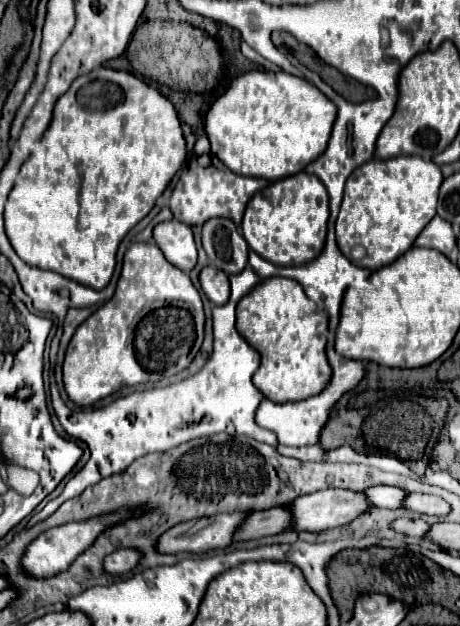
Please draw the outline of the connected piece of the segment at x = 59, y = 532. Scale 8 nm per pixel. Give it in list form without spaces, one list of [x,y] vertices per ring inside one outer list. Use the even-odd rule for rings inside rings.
[[[121,511],[121,513],[113,513],[109,517],[97,517],[93,521],[81,521],[81,523],[65,523],[65,525],[59,525],[59,527],[53,527],[53,529],[47,529],[45,533],[41,533],[37,539],[33,539],[23,557],[21,557],[21,569],[27,577],[33,577],[33,579],[47,579],[47,577],[53,577],[65,569],[69,569],[69,565],[75,561],[75,557],[79,553],[83,553],[91,543],[93,543],[93,537],[97,537],[97,533],[101,533],[101,529],[105,529],[105,525],[113,525],[125,517],[129,517],[131,513],[129,511]]]

